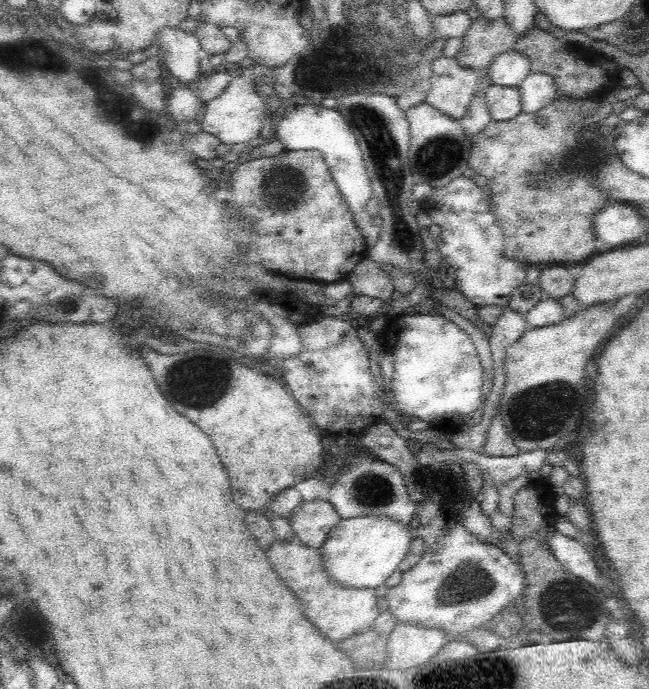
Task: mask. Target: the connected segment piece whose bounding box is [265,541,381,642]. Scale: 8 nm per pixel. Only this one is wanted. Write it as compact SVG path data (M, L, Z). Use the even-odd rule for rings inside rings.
M276 541L265 550L276 574L298 597L300 604L302 604L304 616L326 638L330 638L334 642L346 640L354 634L368 630L380 614L377 603L381 591L374 588L353 589L338 584L326 572L323 558L318 549L310 548L299 541Z

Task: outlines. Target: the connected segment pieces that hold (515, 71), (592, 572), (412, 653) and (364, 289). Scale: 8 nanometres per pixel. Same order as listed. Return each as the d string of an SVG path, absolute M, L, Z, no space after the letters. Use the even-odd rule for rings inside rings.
M517 51L500 54L488 69L491 84L516 87L530 74L529 58Z
M557 531L552 536L548 536L546 543L554 557L568 572L583 578L588 584L598 582L600 574L598 574L596 562L574 537L563 535Z
M400 622L388 636L386 668L412 668L430 662L447 643L444 630Z
M368 258L361 260L346 278L354 295L379 298L388 305L394 286L390 276L384 273L380 265Z

